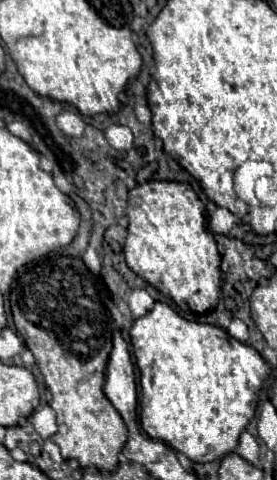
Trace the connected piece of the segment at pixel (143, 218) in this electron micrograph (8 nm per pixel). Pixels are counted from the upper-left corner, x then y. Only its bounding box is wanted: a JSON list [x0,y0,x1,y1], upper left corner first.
[124,181,222,313]

